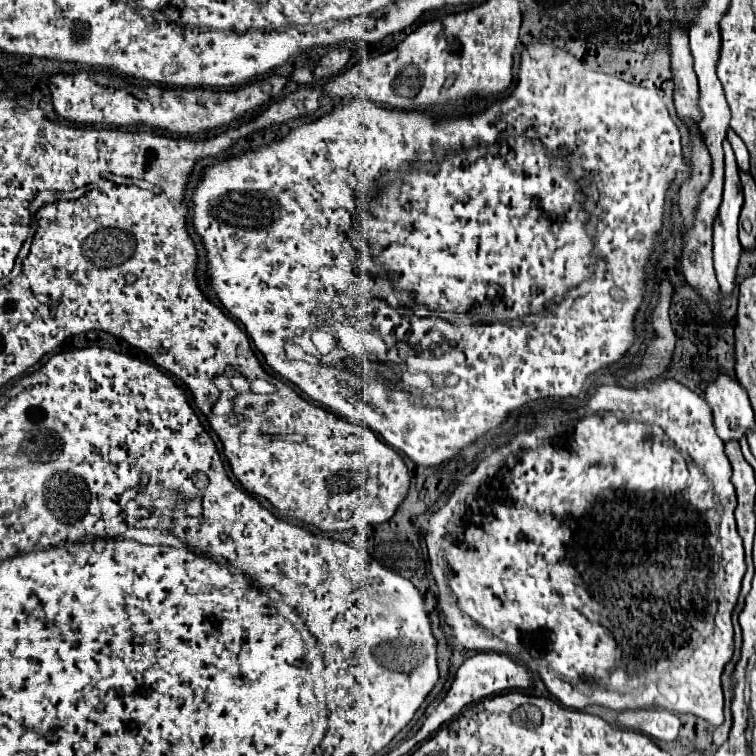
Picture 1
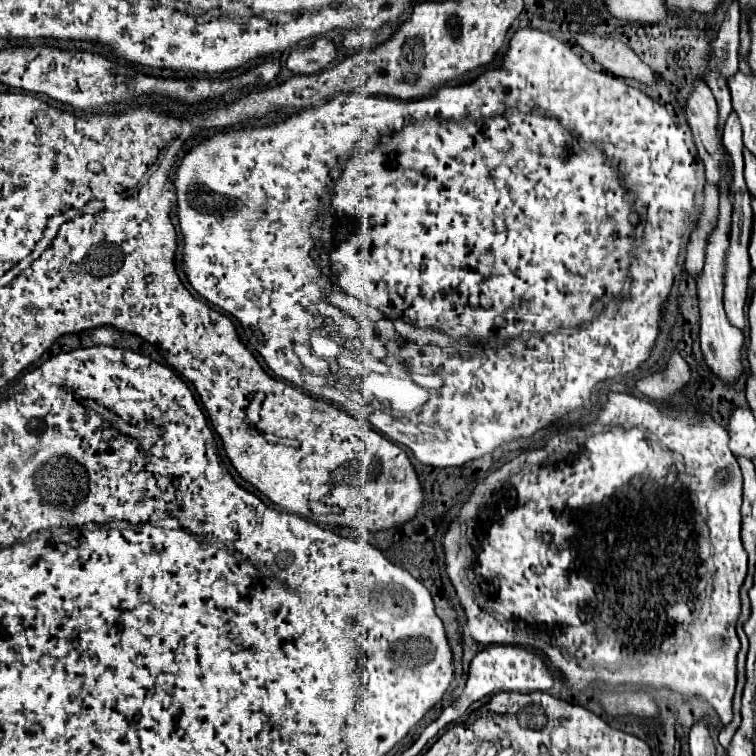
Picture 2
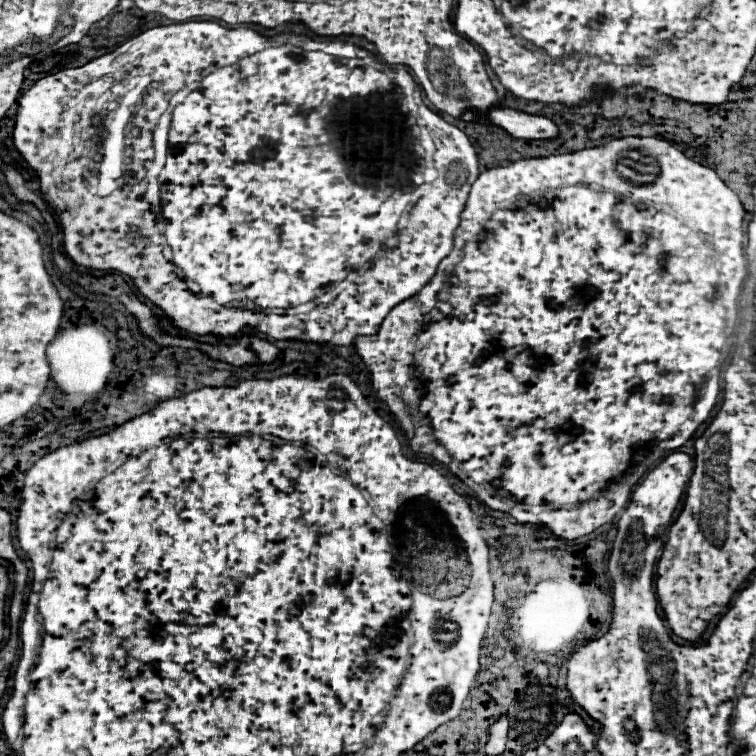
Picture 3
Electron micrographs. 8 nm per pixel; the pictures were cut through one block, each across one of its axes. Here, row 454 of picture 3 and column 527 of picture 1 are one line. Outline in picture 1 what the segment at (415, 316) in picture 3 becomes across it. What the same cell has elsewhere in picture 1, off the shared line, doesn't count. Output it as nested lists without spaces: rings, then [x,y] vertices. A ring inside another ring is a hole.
[[[658,380],[646,388],[600,386],[586,408],[576,412],[550,410],[538,414],[536,422],[540,422],[536,428],[520,432],[510,444],[486,456],[470,476],[460,480],[444,508],[430,518],[426,544],[428,552],[436,556],[432,572],[440,586],[438,602],[456,640],[466,650],[497,652],[516,658],[532,672],[538,672],[556,700],[568,708],[584,708],[586,702],[608,704],[612,710],[660,706],[672,712],[694,714],[720,726],[724,722],[722,672],[734,654],[732,610],[740,594],[746,564],[734,522],[736,492],[730,482],[732,466],[724,454],[724,442],[716,436],[712,410],[704,398],[680,382]]]

